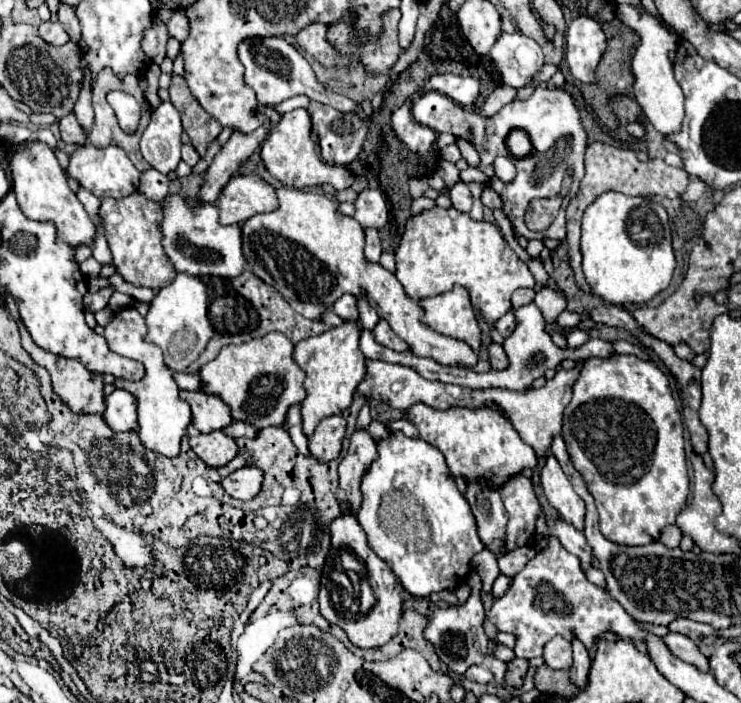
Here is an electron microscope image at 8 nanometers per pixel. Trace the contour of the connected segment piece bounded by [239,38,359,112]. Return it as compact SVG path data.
M251 38L247 42L241 42L239 44L239 60L245 66L245 82L255 90L257 100L265 106L273 106L291 96L305 94L305 96L309 96L321 104L329 104L341 112L357 112L359 110L357 102L345 98L341 94L333 94L331 90L325 90L317 82L315 72L309 66L309 62L303 58L303 54L299 54L283 38Z

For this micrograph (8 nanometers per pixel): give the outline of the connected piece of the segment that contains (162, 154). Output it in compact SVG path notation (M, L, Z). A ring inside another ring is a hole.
M171 102L153 110L151 122L141 136L141 154L149 166L169 174L181 162L181 118Z

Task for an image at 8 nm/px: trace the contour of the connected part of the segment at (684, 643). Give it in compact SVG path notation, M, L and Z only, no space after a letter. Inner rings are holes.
M669 634L669 636L665 636L663 640L665 640L667 648L669 648L677 658L681 658L683 662L695 666L695 668L701 670L701 672L707 672L707 670L709 670L709 660L699 652L697 644L695 644L691 638L687 638L687 636L683 636L683 634Z

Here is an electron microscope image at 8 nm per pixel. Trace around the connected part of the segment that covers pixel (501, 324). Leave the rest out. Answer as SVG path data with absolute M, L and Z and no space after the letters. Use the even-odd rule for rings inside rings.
M509 310L509 312L507 312L503 318L499 318L495 326L497 326L499 334L501 334L503 338L507 338L507 336L509 336L509 334L515 330L515 318L513 318L511 310Z

